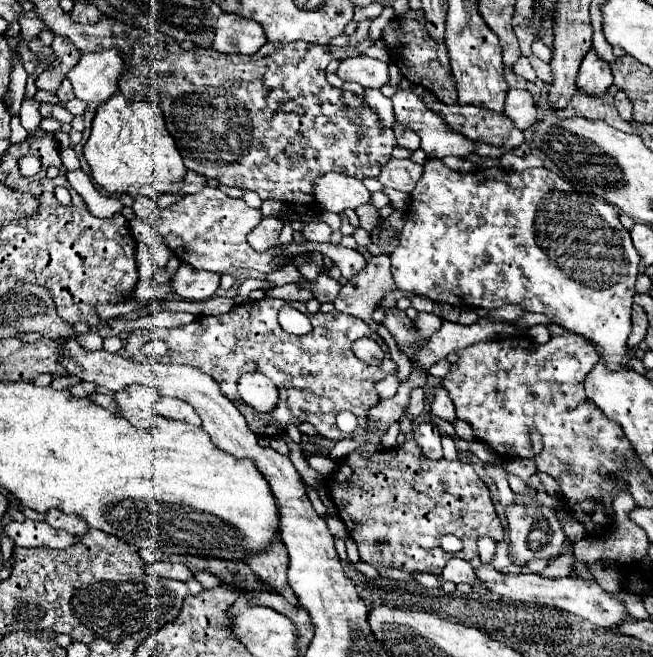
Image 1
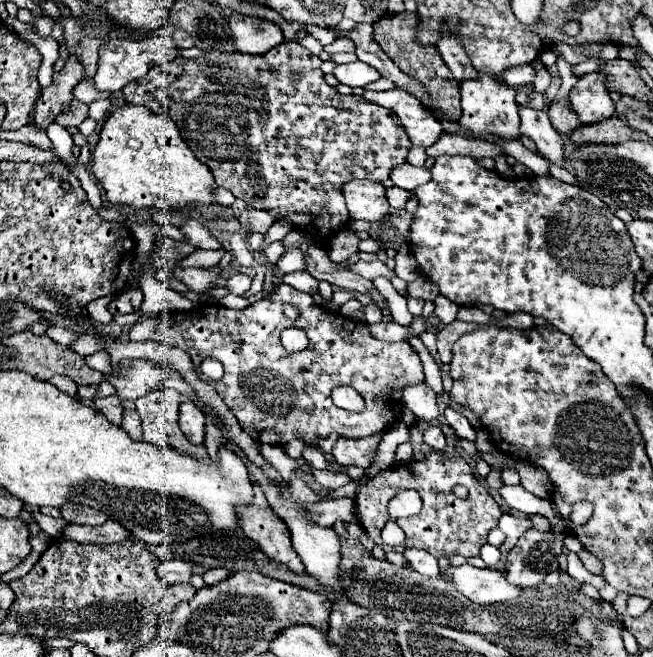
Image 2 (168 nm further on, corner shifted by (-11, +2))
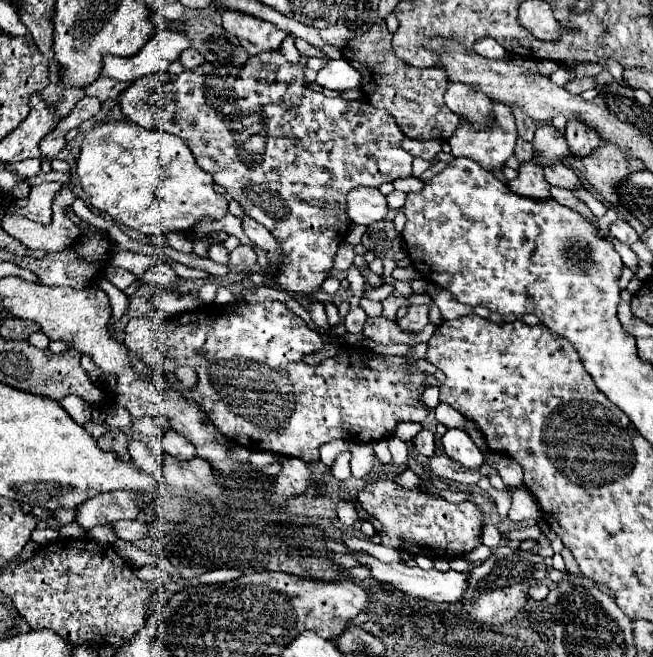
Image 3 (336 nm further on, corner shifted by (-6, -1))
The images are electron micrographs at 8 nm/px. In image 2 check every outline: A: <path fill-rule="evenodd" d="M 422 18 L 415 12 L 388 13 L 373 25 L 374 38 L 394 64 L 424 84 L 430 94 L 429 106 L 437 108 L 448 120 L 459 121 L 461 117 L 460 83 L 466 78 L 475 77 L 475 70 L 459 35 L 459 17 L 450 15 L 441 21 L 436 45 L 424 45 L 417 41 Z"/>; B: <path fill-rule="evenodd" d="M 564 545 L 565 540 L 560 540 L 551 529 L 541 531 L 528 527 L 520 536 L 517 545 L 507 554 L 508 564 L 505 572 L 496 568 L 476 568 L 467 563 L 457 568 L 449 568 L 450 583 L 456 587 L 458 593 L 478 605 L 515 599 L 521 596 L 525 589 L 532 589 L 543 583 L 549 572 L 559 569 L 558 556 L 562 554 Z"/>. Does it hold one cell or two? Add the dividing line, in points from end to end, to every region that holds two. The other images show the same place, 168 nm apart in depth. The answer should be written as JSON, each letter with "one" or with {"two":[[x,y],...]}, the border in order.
{"A":{"two":[[435,45],[434,47],[450,70],[451,75],[458,82]]},"B":{"two":[[506,571],[506,577],[512,583],[525,588]]}}

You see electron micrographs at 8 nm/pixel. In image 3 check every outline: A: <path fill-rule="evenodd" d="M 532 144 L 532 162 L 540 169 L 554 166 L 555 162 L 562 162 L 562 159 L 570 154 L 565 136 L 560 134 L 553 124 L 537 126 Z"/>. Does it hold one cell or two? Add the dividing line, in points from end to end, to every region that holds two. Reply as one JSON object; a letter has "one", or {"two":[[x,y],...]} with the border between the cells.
{"A":"one"}

